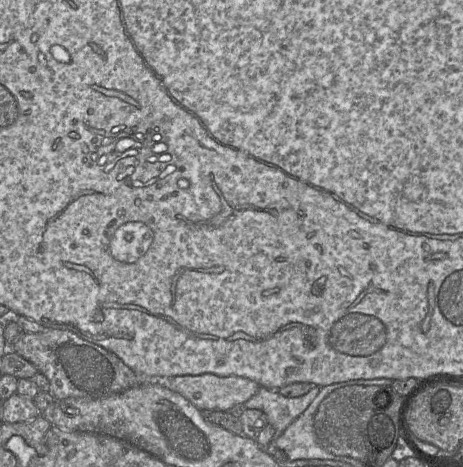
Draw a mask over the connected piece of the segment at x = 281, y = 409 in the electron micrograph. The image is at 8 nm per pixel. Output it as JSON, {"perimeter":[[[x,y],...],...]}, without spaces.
{"perimeter":[[[313,385],[309,392],[295,398],[285,397],[277,390],[260,387],[241,408],[258,409],[264,412],[277,438],[308,408],[319,394],[321,387],[323,386]]]}

